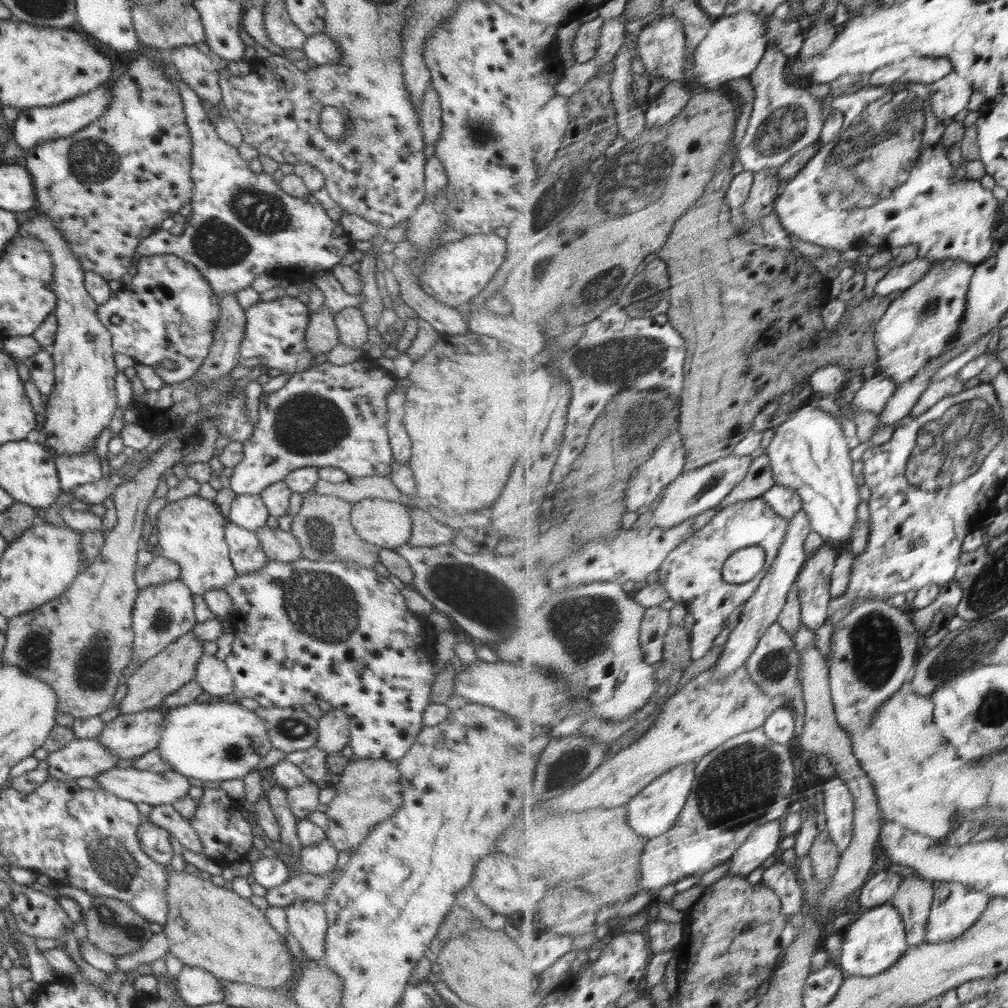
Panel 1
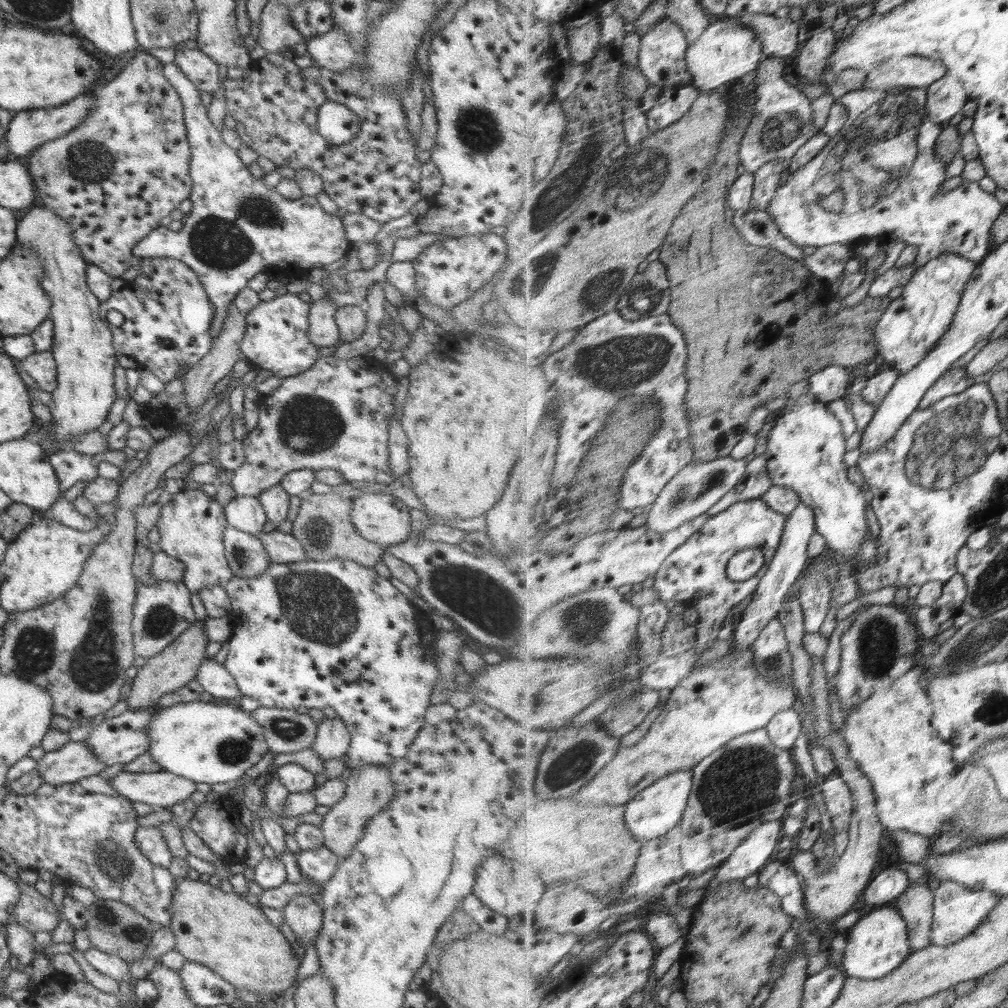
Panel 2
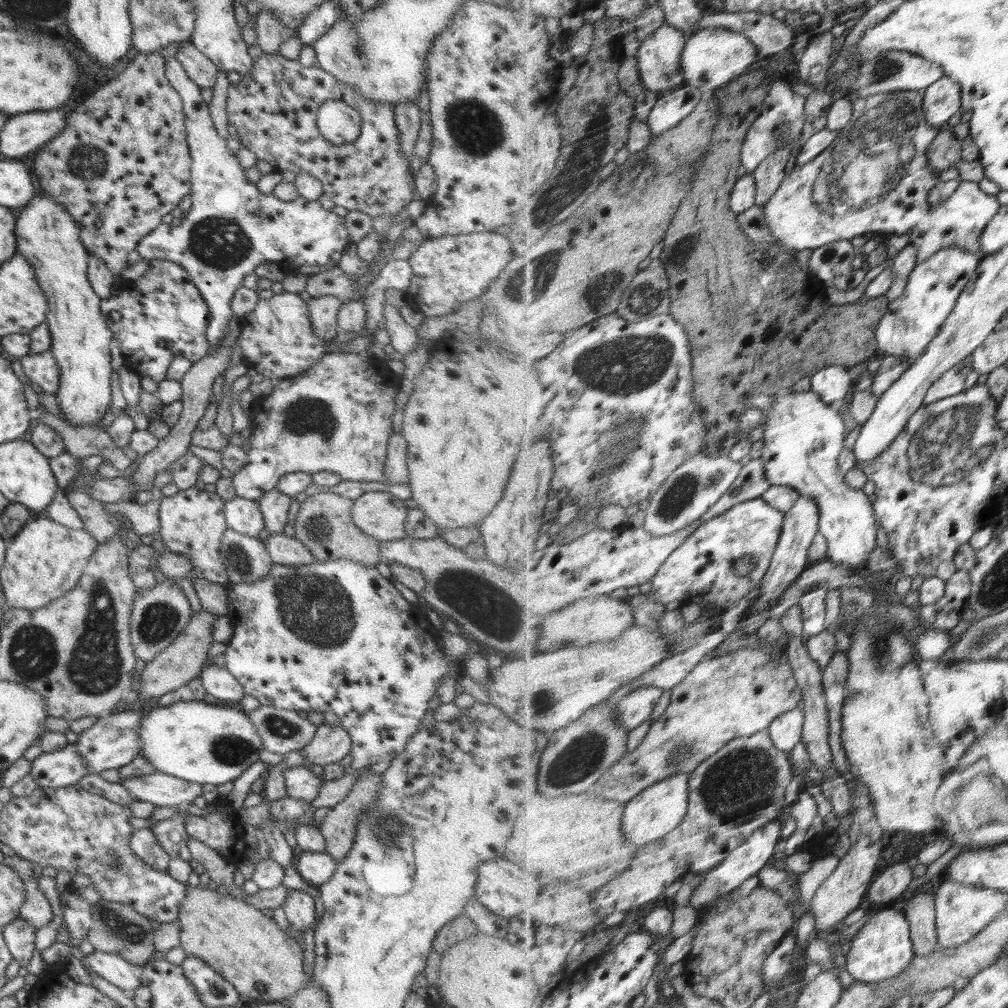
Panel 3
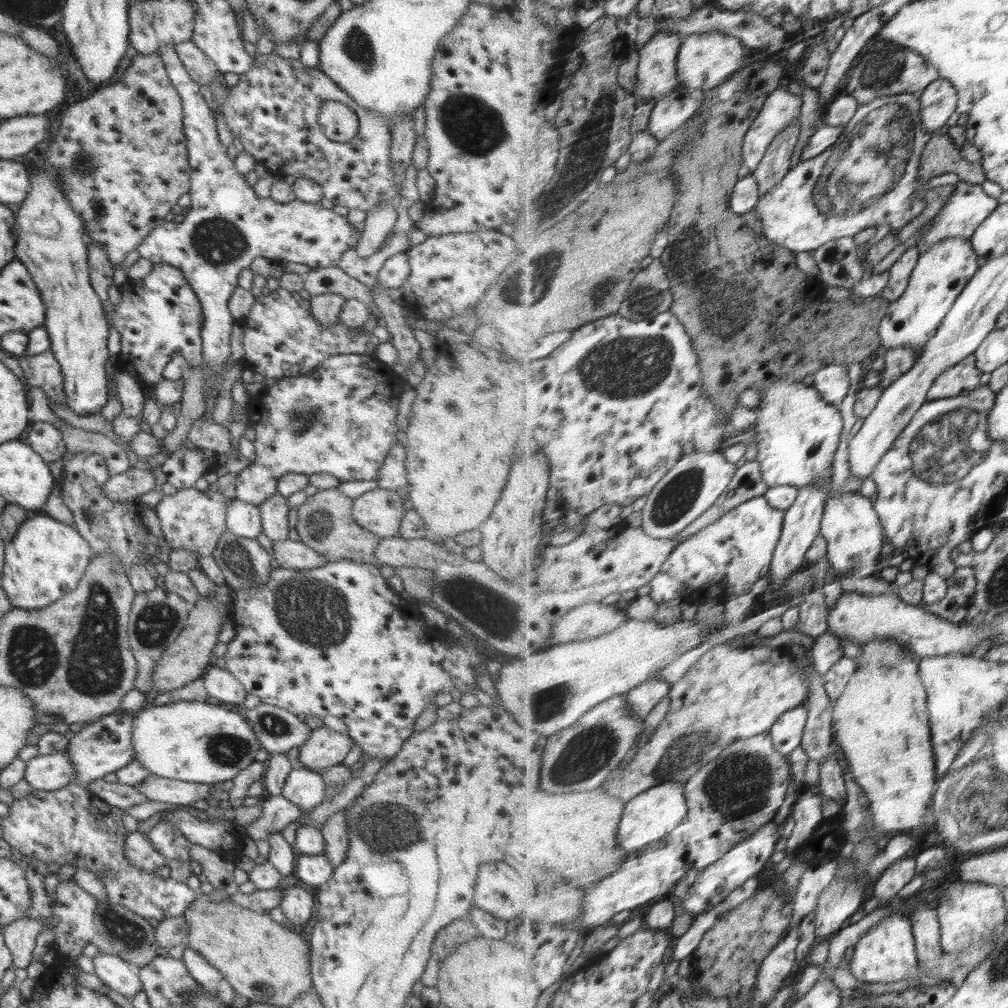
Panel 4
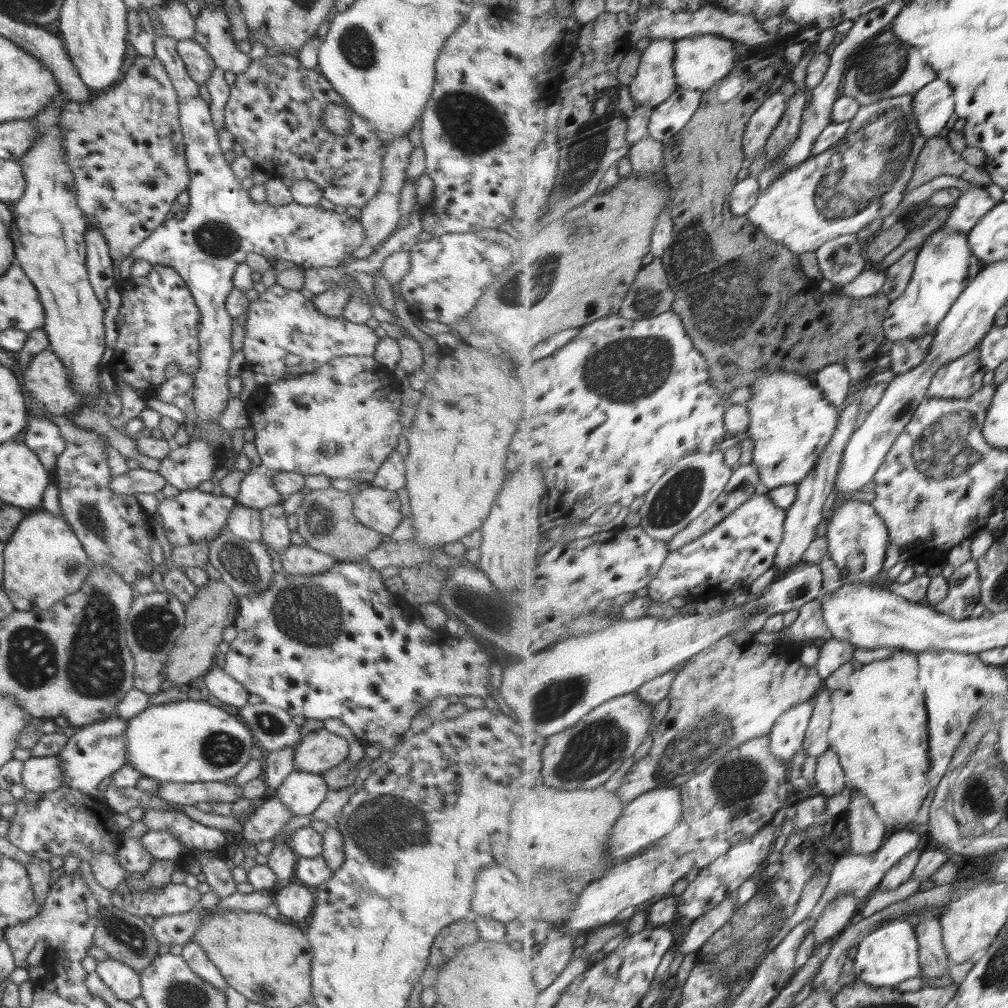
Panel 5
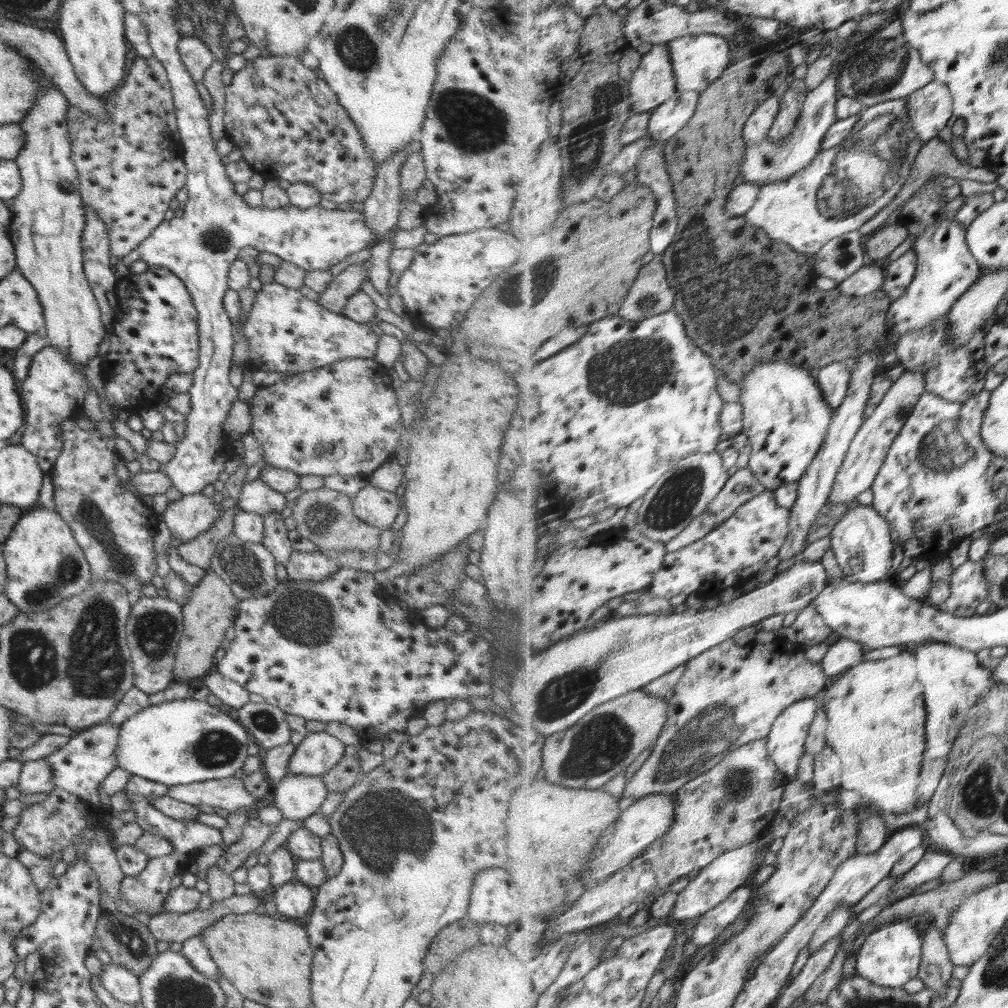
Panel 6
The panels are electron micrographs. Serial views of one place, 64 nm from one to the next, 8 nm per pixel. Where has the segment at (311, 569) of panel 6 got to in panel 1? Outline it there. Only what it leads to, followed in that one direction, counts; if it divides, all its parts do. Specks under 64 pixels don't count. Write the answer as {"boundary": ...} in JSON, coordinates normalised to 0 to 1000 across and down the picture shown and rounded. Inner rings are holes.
{"boundary":[[[262,521],[253,526],[253,531],[268,556],[288,558],[301,553],[299,542],[289,528]]]}

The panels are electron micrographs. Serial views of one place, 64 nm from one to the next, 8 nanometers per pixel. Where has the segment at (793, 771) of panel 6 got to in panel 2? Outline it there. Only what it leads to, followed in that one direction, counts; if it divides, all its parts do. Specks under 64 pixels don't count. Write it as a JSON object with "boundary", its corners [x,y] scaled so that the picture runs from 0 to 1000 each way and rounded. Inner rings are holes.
{"boundary":[[[789,702],[776,704],[766,713],[761,724],[770,740],[787,744],[794,726],[797,726],[796,711]]]}

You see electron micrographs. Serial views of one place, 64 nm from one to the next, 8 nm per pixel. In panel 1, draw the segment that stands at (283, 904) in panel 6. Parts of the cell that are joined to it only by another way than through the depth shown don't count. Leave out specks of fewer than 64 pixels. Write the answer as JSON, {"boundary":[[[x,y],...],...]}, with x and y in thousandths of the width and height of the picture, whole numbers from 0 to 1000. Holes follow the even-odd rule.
{"boundary":[[[296,891],[282,902],[286,925],[297,935],[304,950],[319,952],[325,921],[320,897]]]}

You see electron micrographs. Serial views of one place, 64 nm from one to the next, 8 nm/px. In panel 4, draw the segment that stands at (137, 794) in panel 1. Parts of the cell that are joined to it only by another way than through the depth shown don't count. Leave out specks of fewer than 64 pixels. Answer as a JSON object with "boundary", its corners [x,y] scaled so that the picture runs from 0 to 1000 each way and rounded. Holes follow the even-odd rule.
{"boundary":[[[155,769],[149,770],[132,780],[133,784],[153,796],[167,796],[177,800],[190,799],[208,788],[208,778],[186,777]]]}

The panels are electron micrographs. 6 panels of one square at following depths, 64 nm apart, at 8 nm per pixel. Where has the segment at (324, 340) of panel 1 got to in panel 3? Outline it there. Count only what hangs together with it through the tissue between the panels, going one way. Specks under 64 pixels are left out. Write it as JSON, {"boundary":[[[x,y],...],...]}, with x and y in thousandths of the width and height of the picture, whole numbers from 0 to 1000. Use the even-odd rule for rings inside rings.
{"boundary":[[[328,294],[309,296],[305,300],[310,327],[315,335],[326,337],[333,334],[334,312],[340,300]]]}

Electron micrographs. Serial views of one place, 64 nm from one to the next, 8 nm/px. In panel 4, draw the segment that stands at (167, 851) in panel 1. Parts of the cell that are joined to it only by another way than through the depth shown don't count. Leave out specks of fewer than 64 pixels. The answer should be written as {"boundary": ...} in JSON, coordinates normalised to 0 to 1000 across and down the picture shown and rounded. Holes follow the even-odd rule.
{"boundary":[[[138,824],[126,826],[123,847],[131,856],[131,861],[137,861],[137,863],[147,866],[155,866],[166,856],[164,849],[154,842],[146,828],[140,827]]]}

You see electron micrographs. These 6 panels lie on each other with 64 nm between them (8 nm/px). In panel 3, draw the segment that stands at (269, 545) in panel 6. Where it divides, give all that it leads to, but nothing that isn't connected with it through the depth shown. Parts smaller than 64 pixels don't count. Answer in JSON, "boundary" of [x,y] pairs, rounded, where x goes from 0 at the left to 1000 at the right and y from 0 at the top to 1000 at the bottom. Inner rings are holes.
{"boundary":[[[270,485],[262,489],[255,499],[257,500],[263,524],[269,531],[278,530],[282,526],[282,521],[286,519],[286,508],[290,494],[278,485]]]}

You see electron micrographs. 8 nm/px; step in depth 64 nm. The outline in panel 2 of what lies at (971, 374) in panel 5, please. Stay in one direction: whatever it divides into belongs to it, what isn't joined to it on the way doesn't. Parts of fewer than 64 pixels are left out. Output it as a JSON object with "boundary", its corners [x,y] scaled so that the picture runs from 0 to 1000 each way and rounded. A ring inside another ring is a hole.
{"boundary":[[[958,363],[945,364],[937,373],[931,375],[931,379],[921,387],[917,397],[913,399],[911,407],[918,406],[936,397],[940,393],[947,393],[958,389],[968,381],[966,375],[959,371]]]}

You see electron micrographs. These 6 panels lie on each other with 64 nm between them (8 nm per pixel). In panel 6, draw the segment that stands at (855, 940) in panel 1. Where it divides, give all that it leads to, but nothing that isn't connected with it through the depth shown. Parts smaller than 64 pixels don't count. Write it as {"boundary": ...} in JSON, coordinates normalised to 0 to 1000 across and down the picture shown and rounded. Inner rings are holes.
{"boundary":[[[898,913],[884,915],[866,925],[853,941],[850,949],[850,965],[867,976],[878,979],[899,978],[903,972],[911,970],[916,958],[916,927]]]}

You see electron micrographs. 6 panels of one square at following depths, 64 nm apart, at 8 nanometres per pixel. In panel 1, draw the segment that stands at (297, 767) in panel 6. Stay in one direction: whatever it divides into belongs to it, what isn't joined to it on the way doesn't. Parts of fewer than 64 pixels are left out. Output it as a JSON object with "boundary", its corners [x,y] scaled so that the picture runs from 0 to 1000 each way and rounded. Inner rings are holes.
{"boundary":[[[329,701],[315,713],[313,740],[322,748],[337,747],[346,738],[346,712],[339,703]]]}

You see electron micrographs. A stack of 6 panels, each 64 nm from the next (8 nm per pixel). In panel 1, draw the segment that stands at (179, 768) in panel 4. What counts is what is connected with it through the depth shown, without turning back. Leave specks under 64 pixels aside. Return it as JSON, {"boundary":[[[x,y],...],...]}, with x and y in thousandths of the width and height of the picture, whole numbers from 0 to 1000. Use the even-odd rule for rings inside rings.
{"boundary":[[[214,696],[214,698],[188,698],[165,702],[166,709],[159,717],[159,750],[170,760],[170,764],[185,772],[196,772],[211,777],[230,772],[240,772],[249,764],[255,763],[262,749],[269,743],[266,724],[263,724],[260,712],[251,704],[244,703],[238,697]]]}

